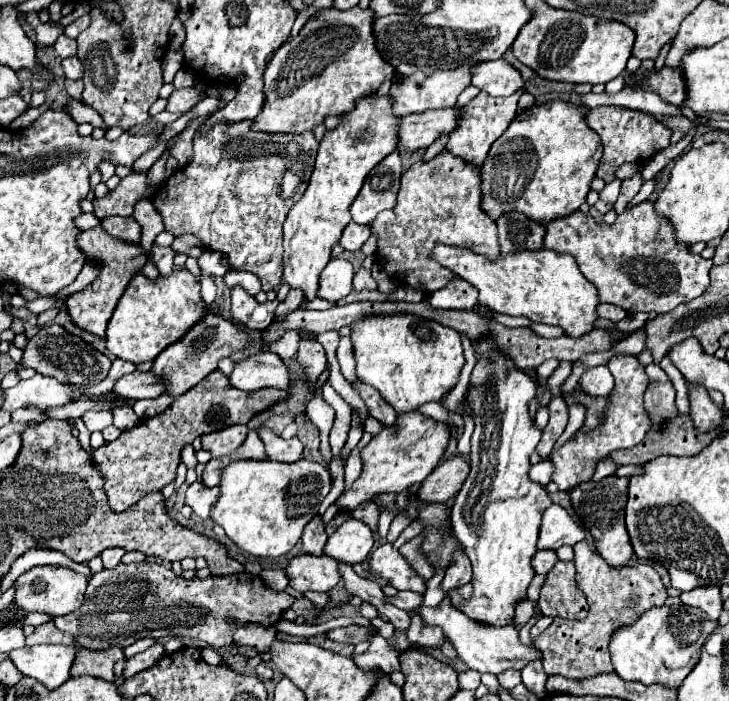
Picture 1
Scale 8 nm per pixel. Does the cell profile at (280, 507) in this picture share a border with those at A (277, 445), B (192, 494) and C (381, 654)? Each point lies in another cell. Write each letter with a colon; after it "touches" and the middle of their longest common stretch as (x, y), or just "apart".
A: touches (283, 461)
B: touches (215, 501)
C: apart

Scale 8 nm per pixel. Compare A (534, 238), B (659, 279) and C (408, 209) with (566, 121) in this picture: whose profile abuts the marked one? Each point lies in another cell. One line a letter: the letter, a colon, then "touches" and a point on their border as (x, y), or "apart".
A: touches (523, 214)
B: touches (561, 216)
C: touches (482, 196)

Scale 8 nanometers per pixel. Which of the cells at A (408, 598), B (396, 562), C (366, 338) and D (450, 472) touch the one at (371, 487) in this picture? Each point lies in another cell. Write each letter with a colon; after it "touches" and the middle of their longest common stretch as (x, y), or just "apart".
A: apart
B: apart
C: touches (407, 412)
D: touches (429, 474)

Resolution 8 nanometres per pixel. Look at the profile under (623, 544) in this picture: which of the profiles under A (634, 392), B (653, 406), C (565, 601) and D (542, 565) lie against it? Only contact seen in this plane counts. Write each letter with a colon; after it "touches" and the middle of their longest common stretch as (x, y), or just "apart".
A: touches (581, 483)
B: apart
C: apart
D: apart

